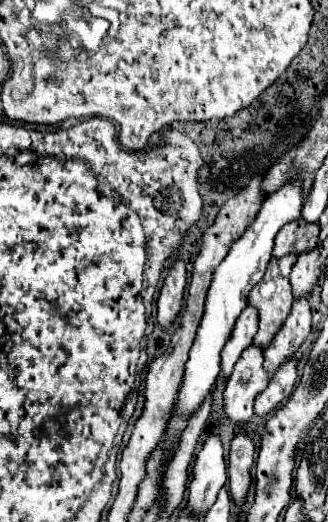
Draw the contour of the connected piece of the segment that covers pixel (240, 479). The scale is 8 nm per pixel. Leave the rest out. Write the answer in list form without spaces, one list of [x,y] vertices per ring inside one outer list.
[[[237,433],[231,441],[231,453],[229,453],[229,491],[231,497],[237,503],[243,503],[251,485],[251,467],[255,459],[255,445],[251,437],[245,433]]]

